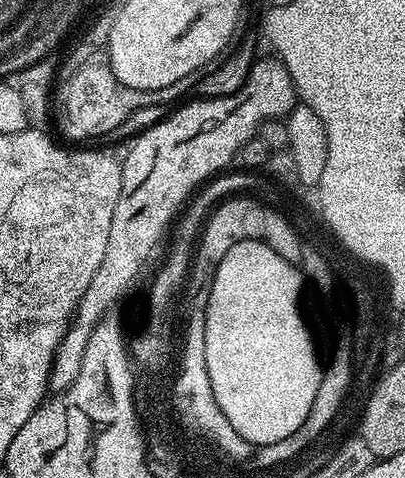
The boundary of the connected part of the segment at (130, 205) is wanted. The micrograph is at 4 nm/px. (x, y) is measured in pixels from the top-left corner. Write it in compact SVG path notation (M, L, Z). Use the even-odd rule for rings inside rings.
M258 57L254 61L247 80L233 94L178 105L170 118L143 131L130 144L125 158L120 159L121 187L115 216L111 216L111 232L107 232L107 252L103 252L103 260L73 313L69 331L59 340L49 373L50 391L64 392L75 376L79 376L91 332L95 332L98 324L112 311L109 309L132 288L133 281L148 264L153 249L160 244L164 234L166 237L171 223L194 191L220 175L224 171L221 169L236 159L239 148L243 148L247 140L258 137L264 122L284 119L284 114L291 113L293 105L298 105L297 89L287 68L280 58L268 57Z

